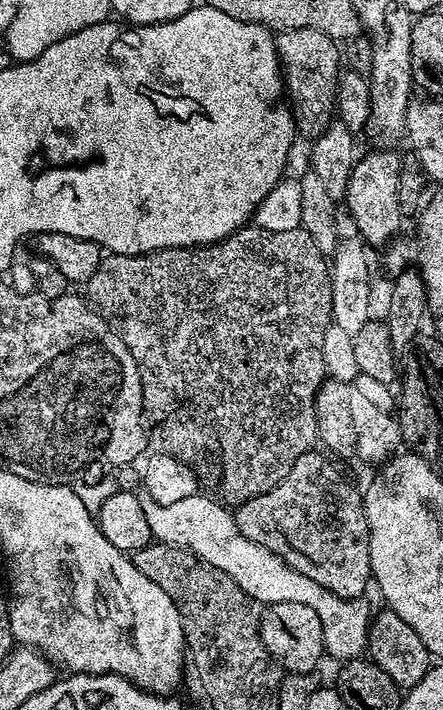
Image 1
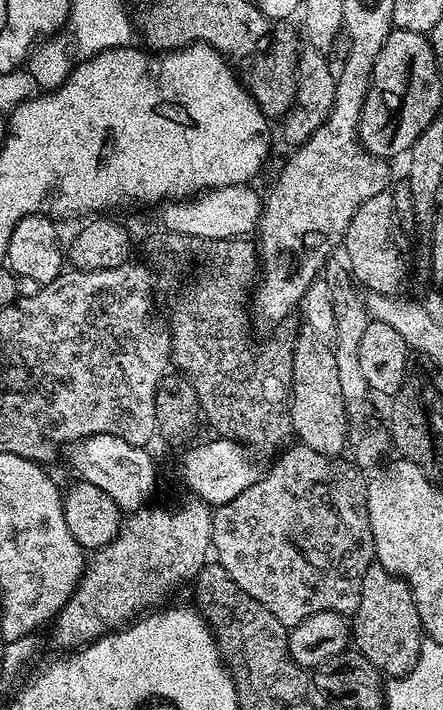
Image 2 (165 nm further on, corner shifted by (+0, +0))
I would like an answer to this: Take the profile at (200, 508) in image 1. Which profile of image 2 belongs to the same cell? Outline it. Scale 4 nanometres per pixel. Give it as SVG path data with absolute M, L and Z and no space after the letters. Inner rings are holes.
M94 434L71 445L70 468L79 479L90 482L90 486L98 486L98 490L103 490L105 494L110 494L110 498L114 498L120 509L135 510L145 507L151 501L148 499L156 488L156 464L148 451L147 447L114 438L112 434Z

